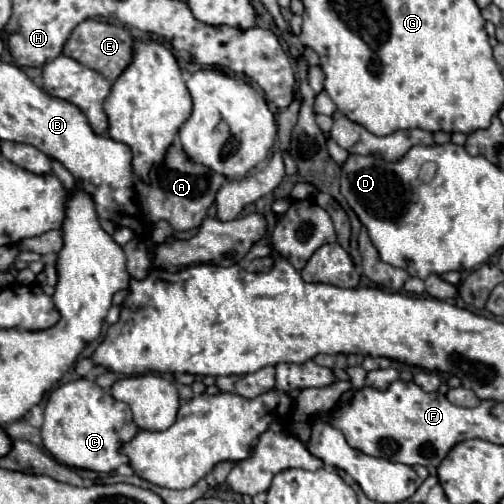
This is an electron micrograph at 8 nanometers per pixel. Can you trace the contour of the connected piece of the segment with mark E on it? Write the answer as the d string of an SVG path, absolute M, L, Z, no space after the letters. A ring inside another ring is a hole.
M85 20L71 32L69 40L65 42L63 54L71 56L77 62L81 62L83 66L103 74L109 82L115 82L119 78L119 74L133 60L133 44L135 44L135 40L133 40L133 36L131 36L131 32L127 28L105 24L105 22L97 22L97 20Z

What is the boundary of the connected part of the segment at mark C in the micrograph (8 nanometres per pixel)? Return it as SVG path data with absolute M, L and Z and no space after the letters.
M87 378L61 384L51 392L45 406L45 422L41 426L43 446L57 462L93 472L111 472L117 466L127 464L129 458L121 456L119 448L137 432L139 428L131 418L129 406L109 396Z

